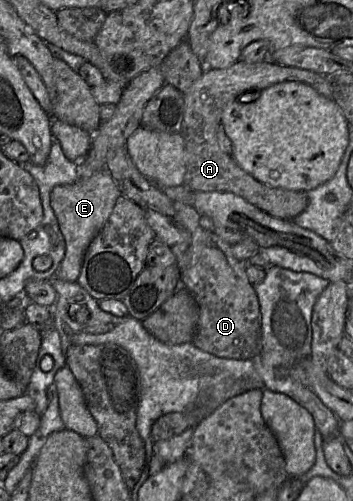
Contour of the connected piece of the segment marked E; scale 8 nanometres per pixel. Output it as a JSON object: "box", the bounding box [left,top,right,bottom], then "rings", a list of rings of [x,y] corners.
{"box":[50,170,121,282],"rings":[[[107,170],[95,172],[89,177],[80,177],[73,184],[57,185],[53,188],[50,194],[51,207],[66,246],[64,258],[54,276],[69,282],[78,280],[86,251],[104,227],[121,194],[121,190]]]}

